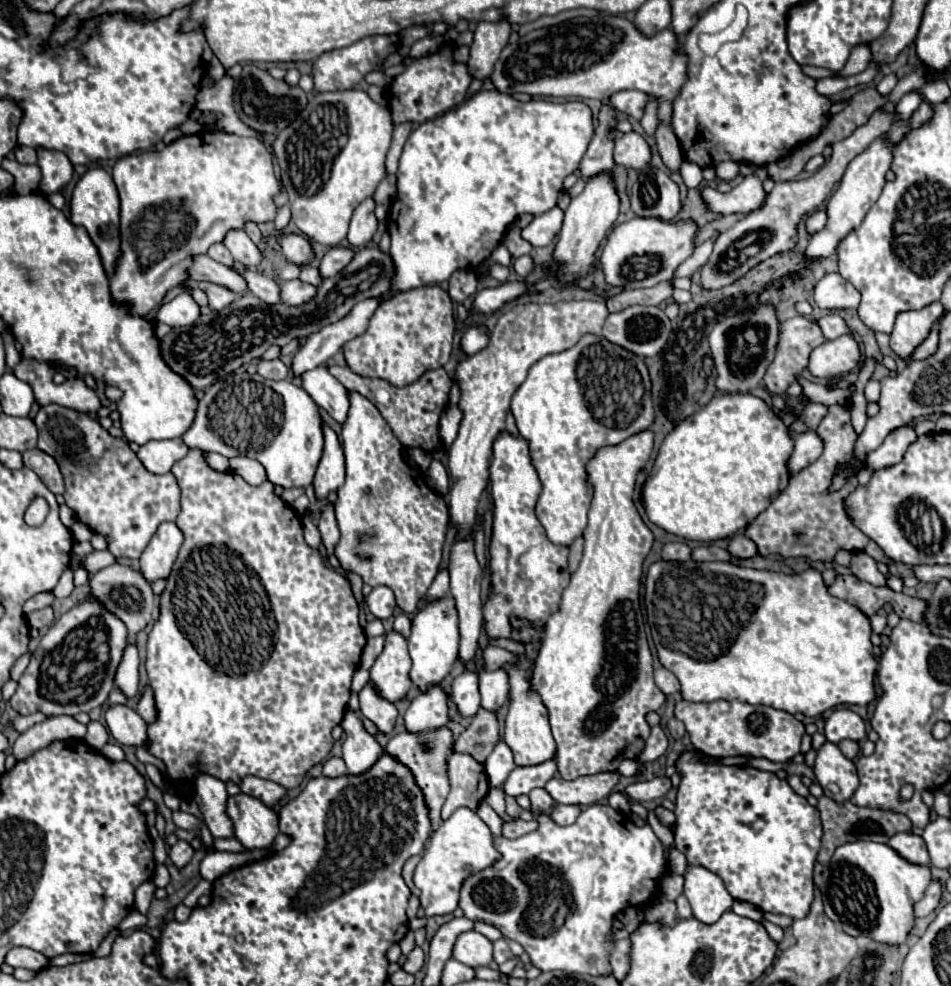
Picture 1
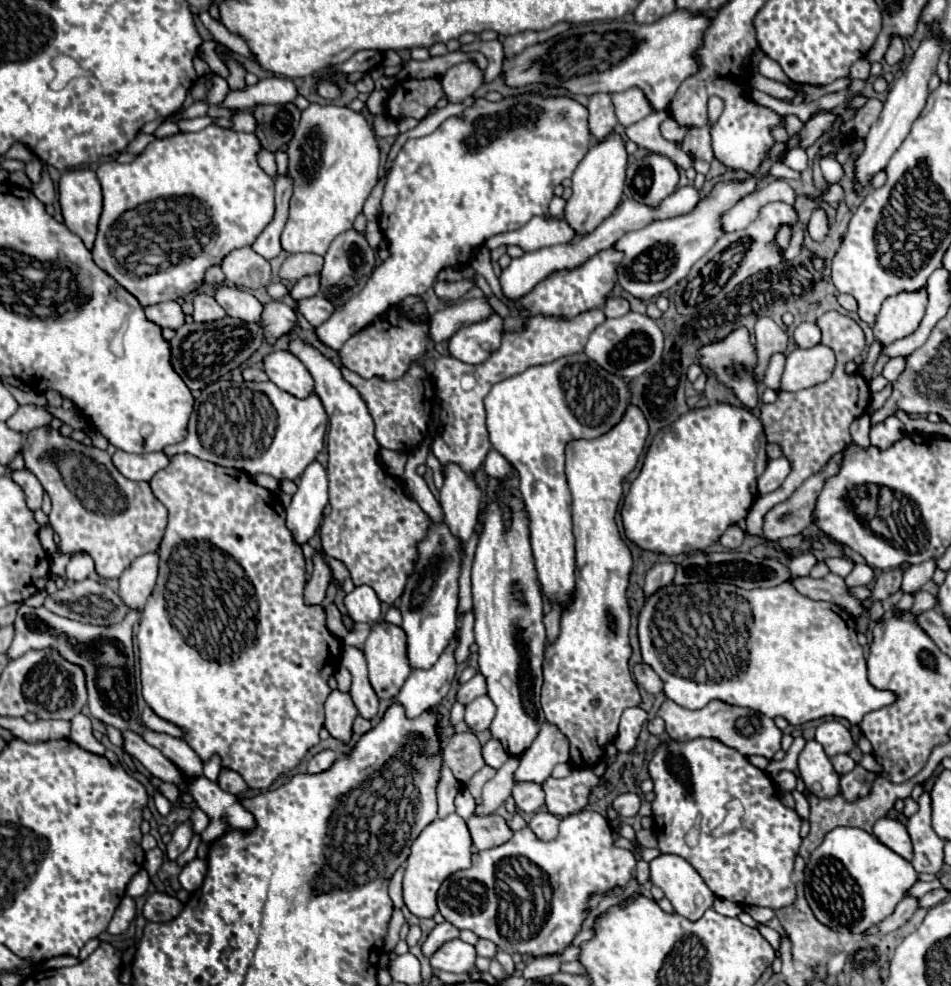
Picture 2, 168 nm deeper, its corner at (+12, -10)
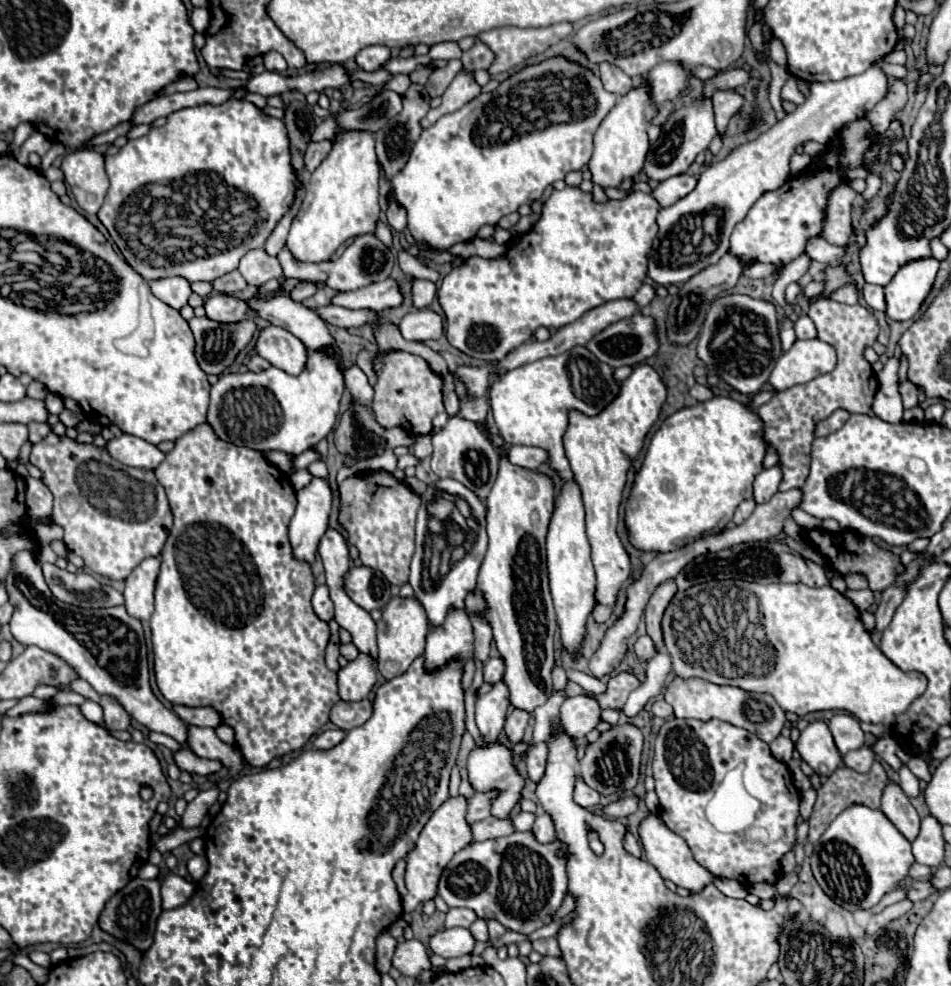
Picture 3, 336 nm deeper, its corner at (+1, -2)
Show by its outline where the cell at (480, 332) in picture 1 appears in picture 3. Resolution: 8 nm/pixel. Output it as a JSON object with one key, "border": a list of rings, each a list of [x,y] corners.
{"border":[[[565,186],[563,190],[553,190],[551,196],[545,200],[541,216],[533,224],[533,228],[529,232],[517,236],[515,240],[511,238],[507,242],[507,252],[503,256],[493,258],[493,260],[473,256],[473,258],[467,258],[459,268],[453,268],[447,276],[443,276],[441,286],[437,290],[437,302],[439,302],[441,310],[443,310],[443,314],[445,314],[445,332],[447,332],[449,344],[455,346],[457,350],[461,350],[463,354],[473,356],[473,358],[481,358],[481,360],[489,360],[489,362],[503,360],[511,350],[515,350],[523,342],[529,342],[533,338],[535,330],[541,328],[541,326],[545,326],[549,330],[559,328],[559,326],[567,326],[567,324],[575,322],[577,318],[581,318],[591,308],[597,308],[597,306],[601,306],[605,302],[611,302],[611,300],[635,296],[635,292],[641,288],[641,284],[647,278],[647,256],[649,256],[653,240],[655,240],[655,236],[659,232],[659,228],[657,228],[657,212],[659,212],[659,208],[661,208],[659,202],[653,196],[645,194],[645,192],[631,192],[621,200],[607,200],[607,202],[601,204],[601,202],[593,200],[591,192],[583,192],[579,186]]]}

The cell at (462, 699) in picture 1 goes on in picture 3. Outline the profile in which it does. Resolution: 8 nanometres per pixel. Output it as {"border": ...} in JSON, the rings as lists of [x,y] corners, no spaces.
{"border":[[[489,658],[485,664],[485,682],[501,682],[505,672],[505,664],[501,658]]]}

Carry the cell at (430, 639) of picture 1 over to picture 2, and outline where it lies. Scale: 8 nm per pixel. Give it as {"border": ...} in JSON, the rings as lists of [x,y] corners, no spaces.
{"border":[[[432,524],[426,540],[418,544],[418,552],[420,558],[416,564],[416,572],[414,576],[410,576],[398,608],[402,612],[402,630],[406,632],[406,656],[410,668],[428,670],[438,662],[456,632],[458,576],[462,562],[458,554],[458,540],[450,534],[446,524]]]}

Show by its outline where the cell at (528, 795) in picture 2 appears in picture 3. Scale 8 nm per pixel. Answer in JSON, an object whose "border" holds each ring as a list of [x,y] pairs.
{"border":[[[537,742],[529,748],[527,752],[527,776],[537,782],[541,778],[541,772],[545,772],[545,756],[547,756],[547,744],[545,742]]]}

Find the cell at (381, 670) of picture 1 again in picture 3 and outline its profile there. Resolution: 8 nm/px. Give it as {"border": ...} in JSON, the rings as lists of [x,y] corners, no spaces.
{"border":[[[391,598],[391,602],[383,608],[383,618],[377,622],[377,644],[379,644],[379,672],[385,680],[399,676],[409,668],[409,664],[423,654],[425,636],[429,632],[429,618],[425,614],[423,604],[411,598]]]}

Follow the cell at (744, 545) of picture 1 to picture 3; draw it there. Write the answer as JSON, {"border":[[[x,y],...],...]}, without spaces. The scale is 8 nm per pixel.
{"border":[[[753,499],[744,500],[739,504],[733,516],[733,522],[737,525],[742,524],[752,513],[756,507]]]}

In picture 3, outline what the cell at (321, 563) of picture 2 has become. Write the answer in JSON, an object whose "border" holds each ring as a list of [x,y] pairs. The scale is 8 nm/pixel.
{"border":[[[319,586],[313,594],[313,610],[319,616],[319,620],[329,622],[333,620],[333,602],[329,598],[329,590],[327,586]]]}

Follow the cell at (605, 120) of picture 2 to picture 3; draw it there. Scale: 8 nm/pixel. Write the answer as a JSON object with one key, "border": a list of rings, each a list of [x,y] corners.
{"border":[[[601,62],[601,80],[605,84],[605,90],[615,92],[617,96],[623,96],[633,86],[633,78],[629,78],[619,66],[609,62]]]}

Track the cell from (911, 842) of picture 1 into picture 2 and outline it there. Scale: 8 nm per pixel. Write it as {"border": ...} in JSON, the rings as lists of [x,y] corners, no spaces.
{"border":[[[882,818],[874,824],[874,838],[888,846],[892,852],[902,856],[904,860],[912,860],[912,842],[906,832],[906,826],[894,818]]]}

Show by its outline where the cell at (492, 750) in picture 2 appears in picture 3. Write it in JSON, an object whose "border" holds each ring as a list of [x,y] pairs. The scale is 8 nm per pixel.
{"border":[[[513,708],[507,716],[507,722],[505,722],[505,734],[509,738],[509,742],[521,742],[523,740],[523,730],[529,722],[531,714],[527,710],[521,710],[521,708]]]}

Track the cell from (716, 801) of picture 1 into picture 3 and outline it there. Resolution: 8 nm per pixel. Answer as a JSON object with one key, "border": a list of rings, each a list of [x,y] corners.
{"border":[[[671,718],[661,726],[661,730],[657,732],[657,738],[655,738],[653,778],[655,778],[655,792],[659,796],[659,814],[661,814],[663,822],[689,844],[695,862],[699,862],[703,868],[707,868],[713,876],[733,878],[733,880],[737,880],[737,882],[741,882],[745,886],[751,886],[755,882],[775,882],[777,880],[779,860],[795,844],[797,818],[799,818],[799,792],[797,792],[797,788],[793,784],[789,768],[771,754],[767,742],[763,742],[757,736],[753,736],[751,732],[747,732],[743,728],[737,728],[737,726],[733,726],[729,722],[723,722],[723,720],[707,720],[707,722],[703,722],[703,720],[693,720],[693,718],[691,720]]]}

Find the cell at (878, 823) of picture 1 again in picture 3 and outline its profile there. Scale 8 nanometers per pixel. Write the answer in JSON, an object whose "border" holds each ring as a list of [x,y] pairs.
{"border":[[[879,762],[873,764],[873,768],[867,772],[867,774],[859,774],[859,772],[853,772],[851,768],[837,768],[831,776],[827,776],[817,792],[817,802],[815,802],[815,808],[813,808],[813,814],[809,818],[809,842],[815,844],[821,834],[825,832],[825,828],[831,824],[831,820],[843,812],[849,804],[865,804],[869,808],[879,808],[879,800],[881,800],[881,792],[887,784],[887,774],[885,770],[881,768]]]}

